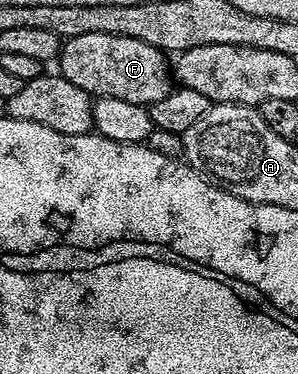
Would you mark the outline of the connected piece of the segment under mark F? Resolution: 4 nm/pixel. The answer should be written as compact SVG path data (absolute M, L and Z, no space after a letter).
M81 33L66 40L57 56L58 74L63 75L77 89L85 89L93 97L118 97L120 101L133 101L150 105L161 101L173 90L173 71L168 56L137 37L121 37L109 33Z

